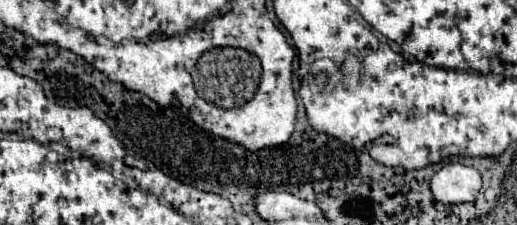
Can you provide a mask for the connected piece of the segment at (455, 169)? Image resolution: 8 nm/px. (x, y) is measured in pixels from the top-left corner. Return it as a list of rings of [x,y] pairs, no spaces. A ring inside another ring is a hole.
[[[447,164],[435,172],[431,180],[431,192],[437,202],[463,204],[473,202],[481,190],[479,170],[463,164]]]

